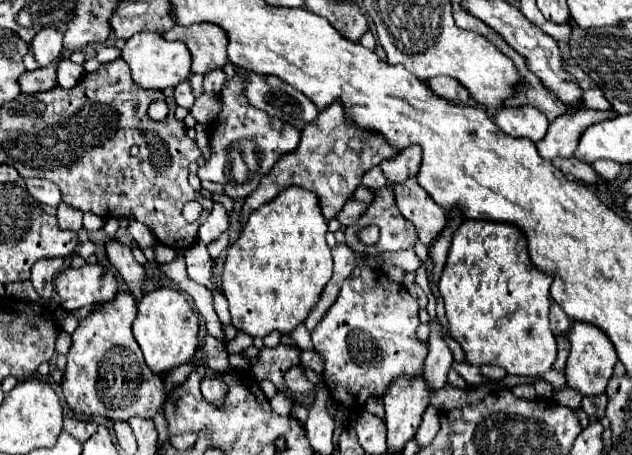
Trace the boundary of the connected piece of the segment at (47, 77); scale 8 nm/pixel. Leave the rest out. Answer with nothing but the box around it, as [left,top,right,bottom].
[18,56,64,94]

